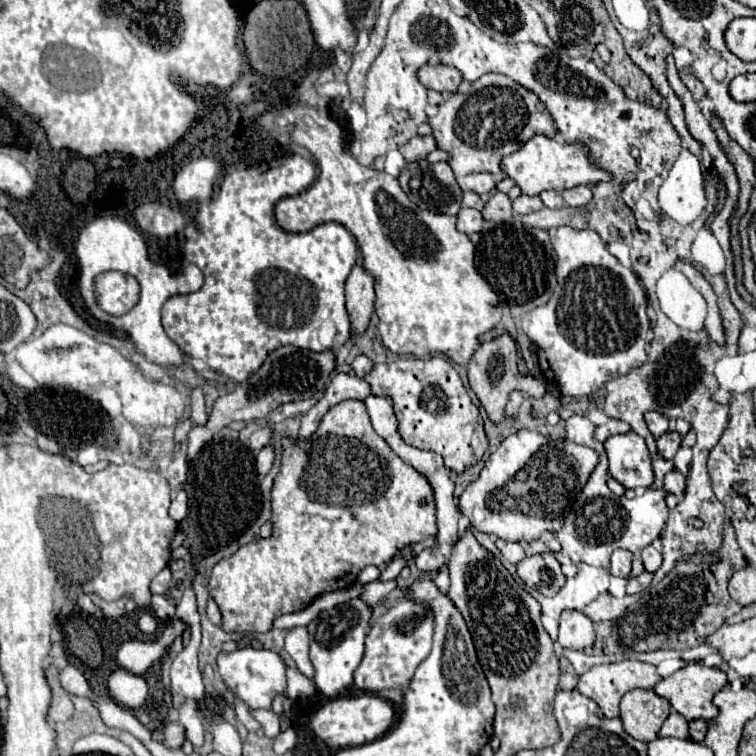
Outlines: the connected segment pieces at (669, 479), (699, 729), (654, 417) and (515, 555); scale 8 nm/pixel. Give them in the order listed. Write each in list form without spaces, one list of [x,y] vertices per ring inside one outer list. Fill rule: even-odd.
[[[672,470],[666,474],[666,478],[664,478],[664,490],[666,492],[670,492],[674,496],[682,496],[684,486],[686,486],[686,478],[678,470]]]
[[[692,720],[690,722],[690,738],[702,742],[708,732],[708,722],[706,720]]]
[[[650,410],[644,414],[644,418],[646,418],[646,424],[648,424],[650,432],[654,434],[654,438],[658,438],[660,434],[664,434],[668,430],[668,418],[662,412]]]
[[[496,540],[496,546],[498,546],[498,550],[502,552],[502,556],[504,556],[506,560],[510,560],[512,564],[518,564],[520,560],[524,560],[524,558],[526,558],[526,554],[524,554],[524,548],[522,548],[518,542]]]

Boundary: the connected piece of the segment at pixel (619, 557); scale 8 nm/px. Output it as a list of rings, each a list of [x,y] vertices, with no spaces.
[[[616,550],[612,554],[612,566],[610,572],[612,576],[620,576],[620,578],[628,578],[630,576],[630,566],[632,566],[632,554],[626,550]]]

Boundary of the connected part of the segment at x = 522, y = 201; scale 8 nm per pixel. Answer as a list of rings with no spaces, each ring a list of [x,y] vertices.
[[[522,194],[514,200],[514,212],[518,212],[518,214],[530,214],[530,212],[540,210],[540,208],[542,208],[542,200],[538,196]]]

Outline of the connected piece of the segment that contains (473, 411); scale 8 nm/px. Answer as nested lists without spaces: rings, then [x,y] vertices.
[[[434,356],[428,360],[400,358],[390,364],[374,364],[364,380],[372,386],[374,394],[390,394],[398,418],[398,432],[406,444],[440,454],[446,468],[456,472],[462,472],[484,456],[488,440],[482,418],[448,360]]]

